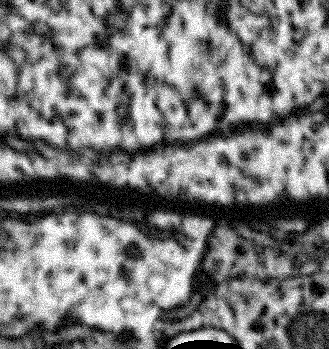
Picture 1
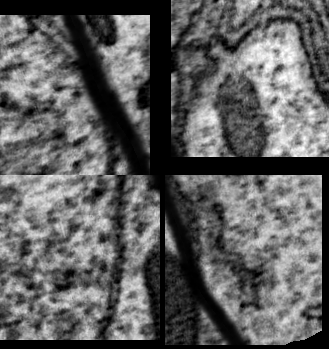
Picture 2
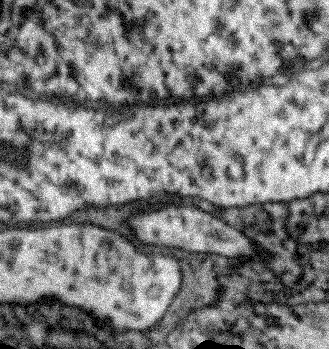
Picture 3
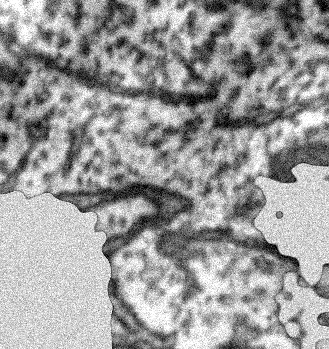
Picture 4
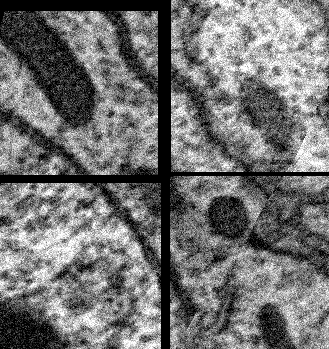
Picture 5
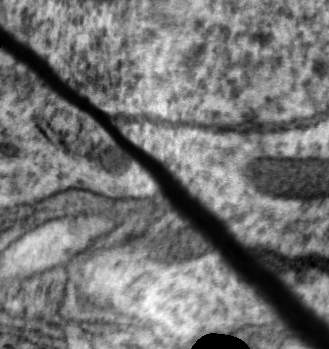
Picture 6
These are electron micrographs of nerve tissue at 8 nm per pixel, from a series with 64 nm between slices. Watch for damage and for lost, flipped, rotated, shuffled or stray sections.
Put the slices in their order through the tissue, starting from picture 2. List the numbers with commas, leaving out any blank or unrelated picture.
2, 5, 6, 4, 1, 3

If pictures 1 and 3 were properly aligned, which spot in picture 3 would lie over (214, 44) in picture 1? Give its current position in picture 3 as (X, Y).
(223, 21)

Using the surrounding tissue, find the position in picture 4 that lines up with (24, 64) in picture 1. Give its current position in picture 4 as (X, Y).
(306, 48)

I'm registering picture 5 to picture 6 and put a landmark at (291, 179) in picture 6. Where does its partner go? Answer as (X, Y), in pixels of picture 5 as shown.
(64, 80)

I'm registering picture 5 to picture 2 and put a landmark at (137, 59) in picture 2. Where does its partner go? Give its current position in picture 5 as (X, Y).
(275, 273)

